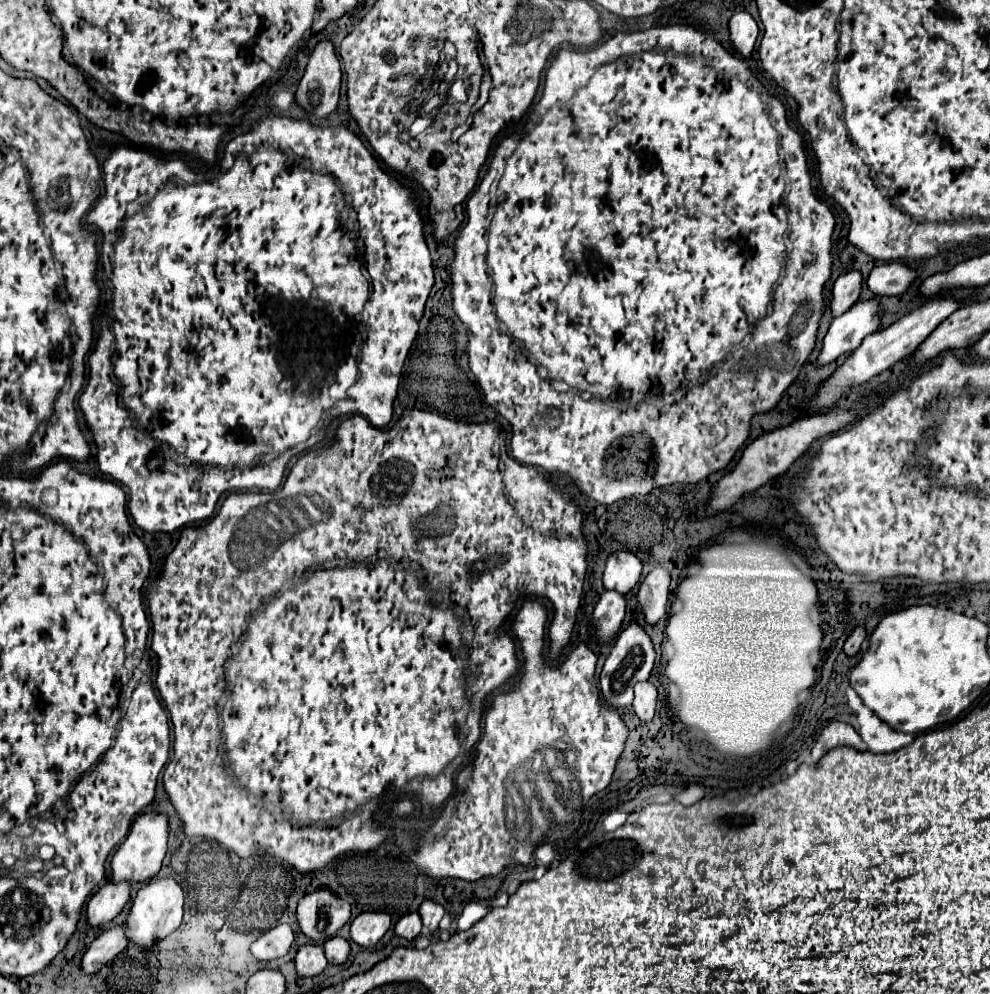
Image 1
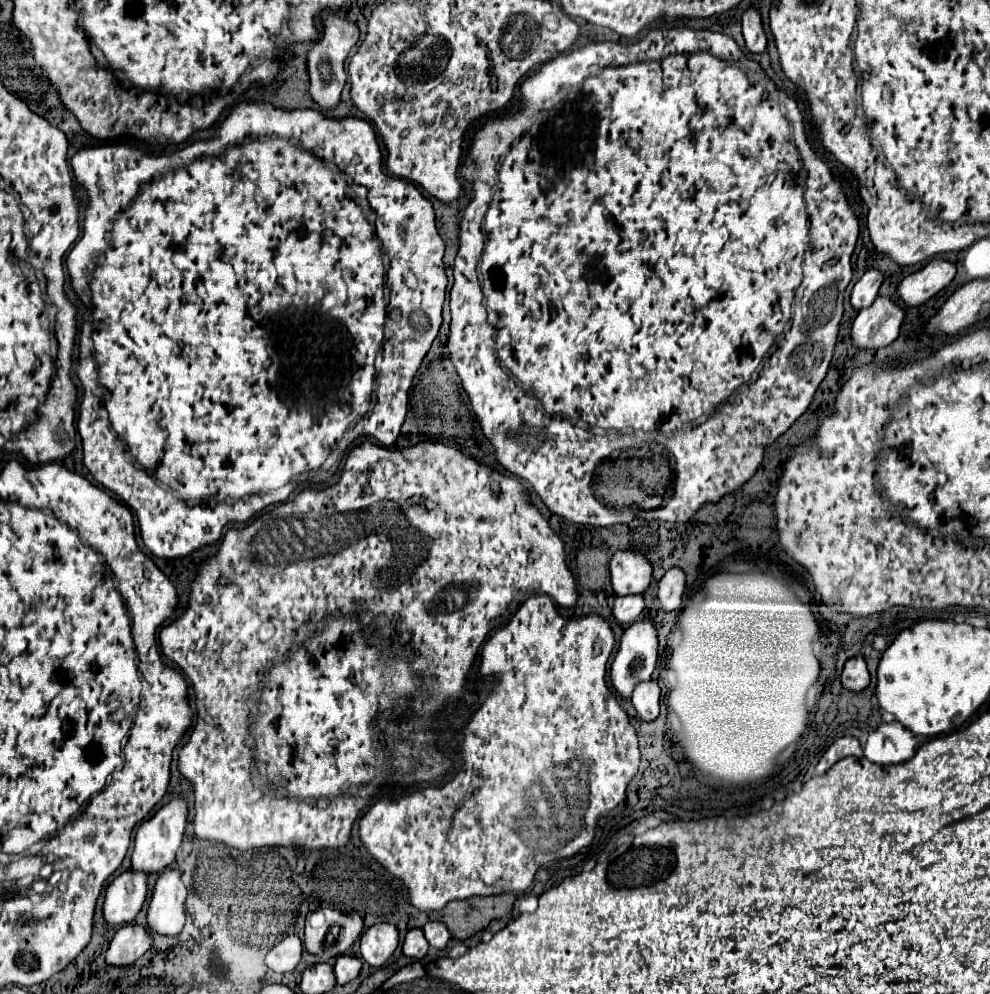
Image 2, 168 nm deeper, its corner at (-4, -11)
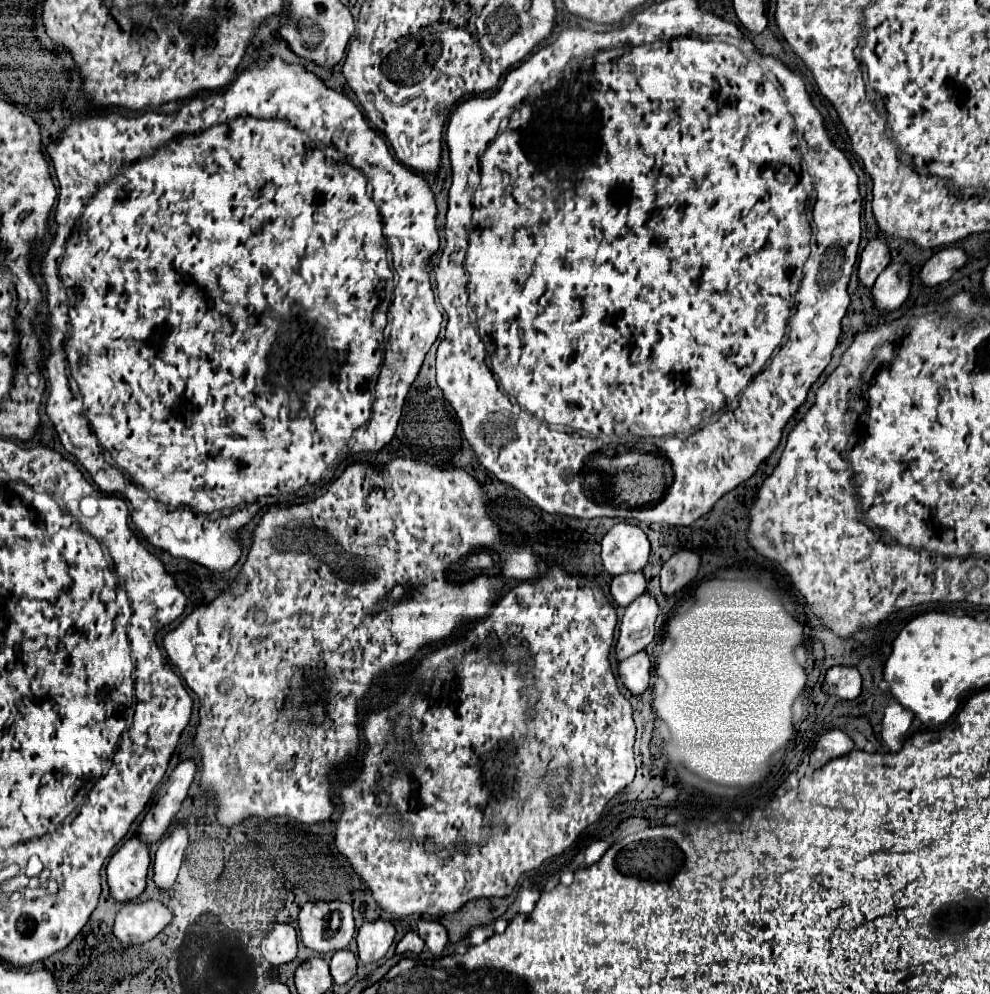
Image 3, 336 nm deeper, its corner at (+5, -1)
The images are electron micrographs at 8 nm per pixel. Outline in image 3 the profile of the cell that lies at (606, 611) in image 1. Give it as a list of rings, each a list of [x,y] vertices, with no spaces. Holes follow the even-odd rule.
[[[642,571],[636,573],[622,573],[612,579],[612,597],[618,605],[630,605],[638,595],[646,591],[646,579]]]

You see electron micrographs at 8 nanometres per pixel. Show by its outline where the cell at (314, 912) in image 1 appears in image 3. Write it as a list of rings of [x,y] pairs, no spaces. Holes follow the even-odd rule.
[[[342,901],[306,903],[298,925],[304,945],[322,955],[346,949],[356,933],[352,905]]]

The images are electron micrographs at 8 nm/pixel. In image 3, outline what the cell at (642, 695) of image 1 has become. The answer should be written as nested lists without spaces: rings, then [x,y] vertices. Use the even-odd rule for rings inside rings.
[[[640,651],[640,653],[634,653],[632,657],[620,661],[618,675],[620,675],[622,683],[628,687],[628,691],[632,691],[634,695],[640,695],[648,689],[650,667],[652,665],[650,665],[646,651]]]

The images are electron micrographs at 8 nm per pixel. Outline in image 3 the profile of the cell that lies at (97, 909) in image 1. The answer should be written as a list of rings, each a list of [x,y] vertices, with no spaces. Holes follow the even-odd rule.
[[[136,835],[126,839],[118,851],[110,857],[106,867],[110,895],[120,903],[134,901],[146,887],[150,867],[150,851],[144,841]]]

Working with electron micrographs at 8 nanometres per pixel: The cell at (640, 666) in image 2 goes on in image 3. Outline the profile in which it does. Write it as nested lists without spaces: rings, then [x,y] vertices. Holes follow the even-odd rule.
[[[642,593],[628,607],[620,623],[620,637],[616,643],[618,661],[646,649],[646,645],[656,635],[656,617],[660,607],[650,593]]]

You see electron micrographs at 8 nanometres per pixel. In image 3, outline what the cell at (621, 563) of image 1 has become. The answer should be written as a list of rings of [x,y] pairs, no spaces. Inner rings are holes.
[[[618,523],[602,539],[602,561],[610,575],[642,571],[648,555],[650,541],[638,525]]]

